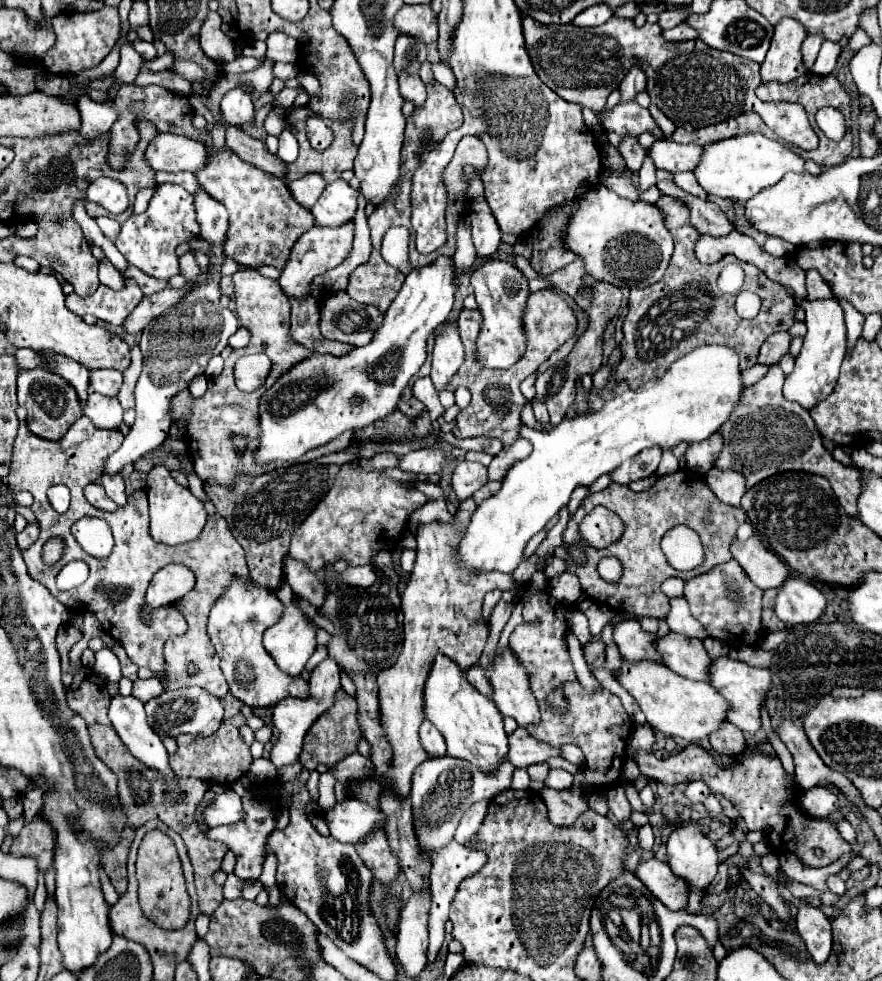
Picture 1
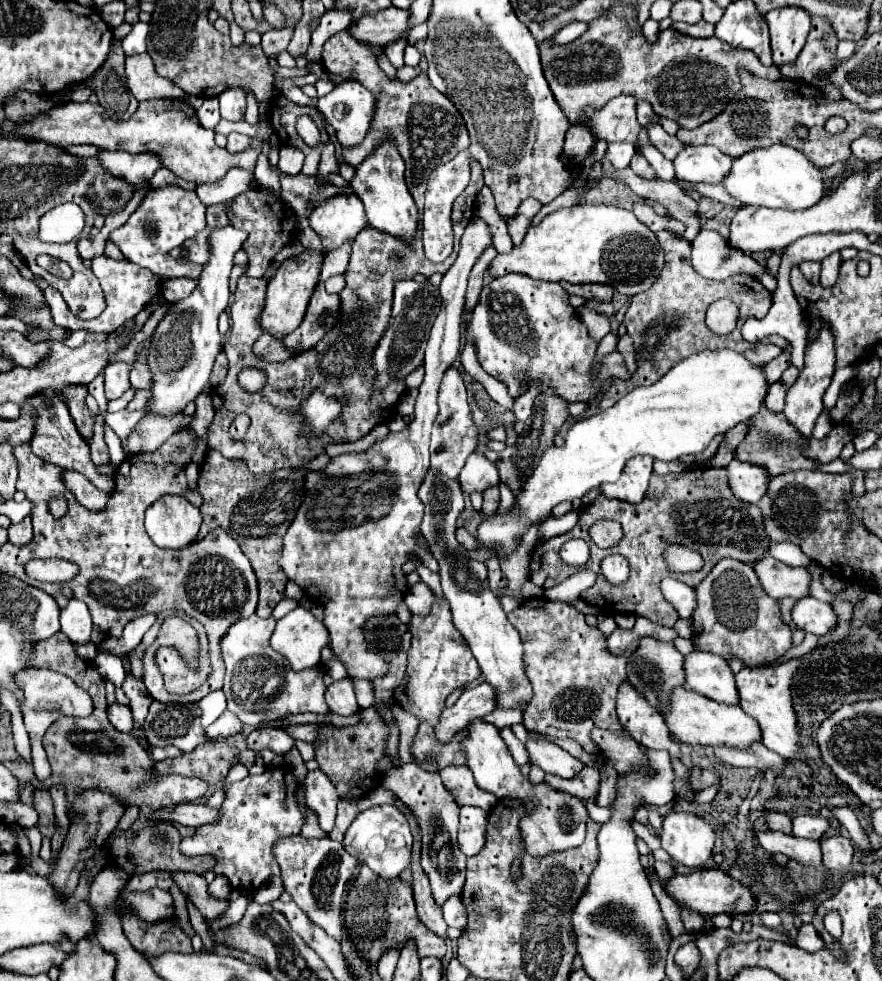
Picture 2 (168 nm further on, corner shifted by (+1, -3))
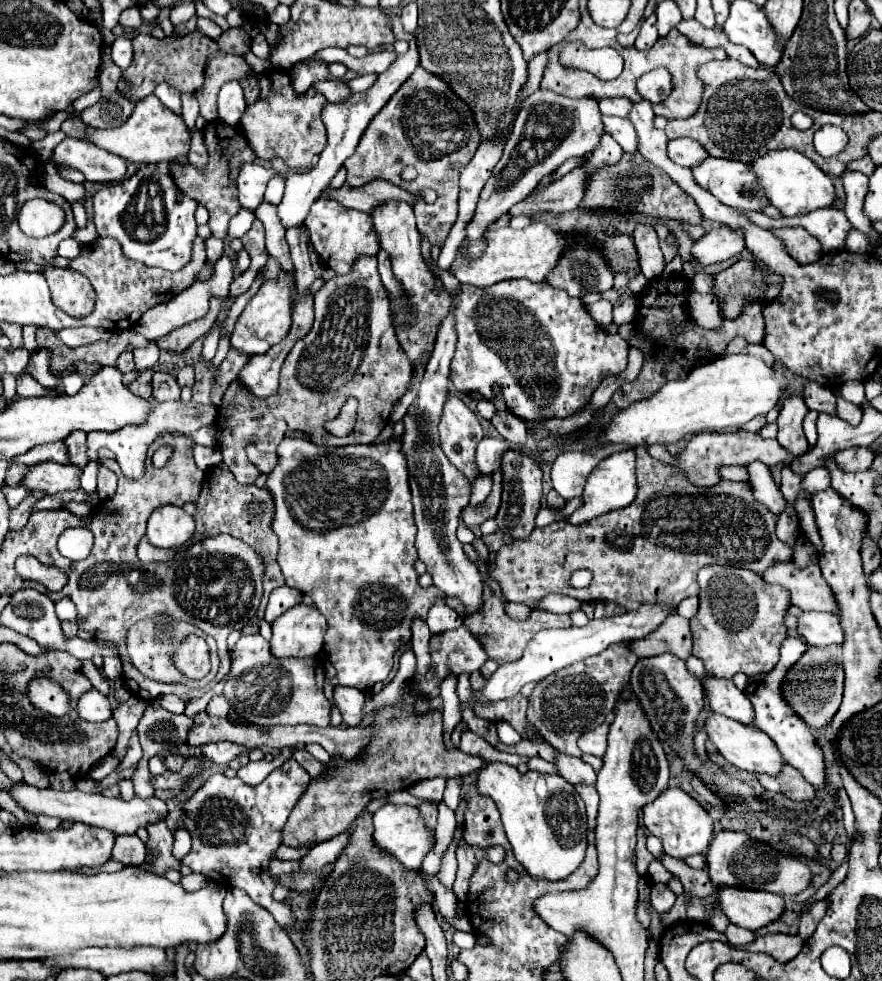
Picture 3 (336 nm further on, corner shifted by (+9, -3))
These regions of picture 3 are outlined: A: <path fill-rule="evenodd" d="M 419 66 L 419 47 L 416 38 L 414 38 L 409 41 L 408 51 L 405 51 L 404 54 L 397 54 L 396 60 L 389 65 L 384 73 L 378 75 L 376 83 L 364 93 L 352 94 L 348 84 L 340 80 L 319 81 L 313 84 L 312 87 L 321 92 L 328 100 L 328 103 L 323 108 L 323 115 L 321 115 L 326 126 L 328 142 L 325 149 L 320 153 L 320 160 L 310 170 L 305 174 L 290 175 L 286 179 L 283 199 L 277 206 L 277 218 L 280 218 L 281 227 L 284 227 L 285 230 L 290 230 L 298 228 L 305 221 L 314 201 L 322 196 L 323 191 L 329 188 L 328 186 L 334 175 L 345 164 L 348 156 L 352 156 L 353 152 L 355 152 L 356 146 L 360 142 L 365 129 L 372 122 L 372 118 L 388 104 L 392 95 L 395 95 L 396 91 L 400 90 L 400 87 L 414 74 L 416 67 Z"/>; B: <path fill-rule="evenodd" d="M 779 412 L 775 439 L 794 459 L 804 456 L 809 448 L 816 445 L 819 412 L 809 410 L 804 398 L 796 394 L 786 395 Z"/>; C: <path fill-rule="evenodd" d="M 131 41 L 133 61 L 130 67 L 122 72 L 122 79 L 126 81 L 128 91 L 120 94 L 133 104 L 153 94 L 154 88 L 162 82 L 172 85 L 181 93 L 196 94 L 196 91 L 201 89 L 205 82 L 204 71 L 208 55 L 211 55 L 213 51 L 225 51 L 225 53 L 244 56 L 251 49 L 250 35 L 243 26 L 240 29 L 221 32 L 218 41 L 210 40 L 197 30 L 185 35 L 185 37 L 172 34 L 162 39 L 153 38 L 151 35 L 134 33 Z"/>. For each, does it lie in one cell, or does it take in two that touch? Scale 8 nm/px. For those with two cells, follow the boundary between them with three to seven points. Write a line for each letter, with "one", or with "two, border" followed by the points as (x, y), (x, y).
A: two, border (353, 94), (343, 102), (328, 102)
B: two, border (808, 409), (802, 420), (802, 429), (810, 447)
C: one

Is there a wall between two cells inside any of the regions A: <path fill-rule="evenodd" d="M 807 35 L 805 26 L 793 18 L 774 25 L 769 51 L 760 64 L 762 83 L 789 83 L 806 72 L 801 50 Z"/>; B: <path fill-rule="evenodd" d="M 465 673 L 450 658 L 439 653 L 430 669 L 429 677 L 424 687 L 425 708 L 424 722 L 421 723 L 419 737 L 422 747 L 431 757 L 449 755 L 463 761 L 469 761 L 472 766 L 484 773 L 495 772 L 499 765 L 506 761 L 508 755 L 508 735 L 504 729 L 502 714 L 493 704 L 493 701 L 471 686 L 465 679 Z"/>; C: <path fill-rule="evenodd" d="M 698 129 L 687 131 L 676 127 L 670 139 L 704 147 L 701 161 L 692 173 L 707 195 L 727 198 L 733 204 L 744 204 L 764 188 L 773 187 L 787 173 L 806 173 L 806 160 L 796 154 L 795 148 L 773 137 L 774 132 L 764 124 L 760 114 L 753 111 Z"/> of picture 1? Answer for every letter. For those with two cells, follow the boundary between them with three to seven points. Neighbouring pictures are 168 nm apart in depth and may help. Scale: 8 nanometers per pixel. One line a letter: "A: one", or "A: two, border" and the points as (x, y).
A: one
B: two, border (425, 719), (428, 719), (444, 737), (446, 754)
C: two, border (772, 137), (761, 132), (748, 132), (708, 143), (704, 147)

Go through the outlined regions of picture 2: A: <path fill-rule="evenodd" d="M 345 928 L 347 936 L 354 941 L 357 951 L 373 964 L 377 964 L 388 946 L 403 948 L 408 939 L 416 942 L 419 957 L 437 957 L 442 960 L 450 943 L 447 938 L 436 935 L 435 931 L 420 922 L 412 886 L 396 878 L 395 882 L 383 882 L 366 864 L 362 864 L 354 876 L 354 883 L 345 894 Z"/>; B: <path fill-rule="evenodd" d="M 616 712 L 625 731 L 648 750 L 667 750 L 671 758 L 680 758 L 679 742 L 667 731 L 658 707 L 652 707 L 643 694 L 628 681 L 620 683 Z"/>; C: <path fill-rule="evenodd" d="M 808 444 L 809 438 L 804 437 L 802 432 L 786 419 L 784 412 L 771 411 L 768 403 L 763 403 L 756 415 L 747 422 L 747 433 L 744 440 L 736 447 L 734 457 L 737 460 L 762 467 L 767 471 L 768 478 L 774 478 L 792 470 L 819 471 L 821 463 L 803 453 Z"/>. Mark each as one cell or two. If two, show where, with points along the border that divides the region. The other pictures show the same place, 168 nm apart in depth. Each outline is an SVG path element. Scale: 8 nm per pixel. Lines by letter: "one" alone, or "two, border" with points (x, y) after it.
A: one
B: one
C: one

